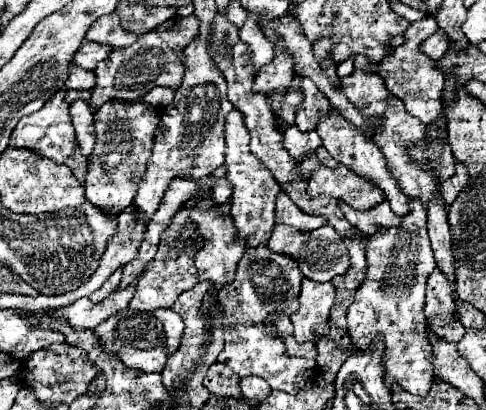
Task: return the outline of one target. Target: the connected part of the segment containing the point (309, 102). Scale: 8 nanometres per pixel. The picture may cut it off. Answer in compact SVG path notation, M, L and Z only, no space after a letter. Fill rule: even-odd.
M302 78L302 92L304 102L296 114L296 126L300 130L316 130L316 122L320 120L320 114L328 114L328 110L334 110L328 98L320 94L316 84L308 78Z

